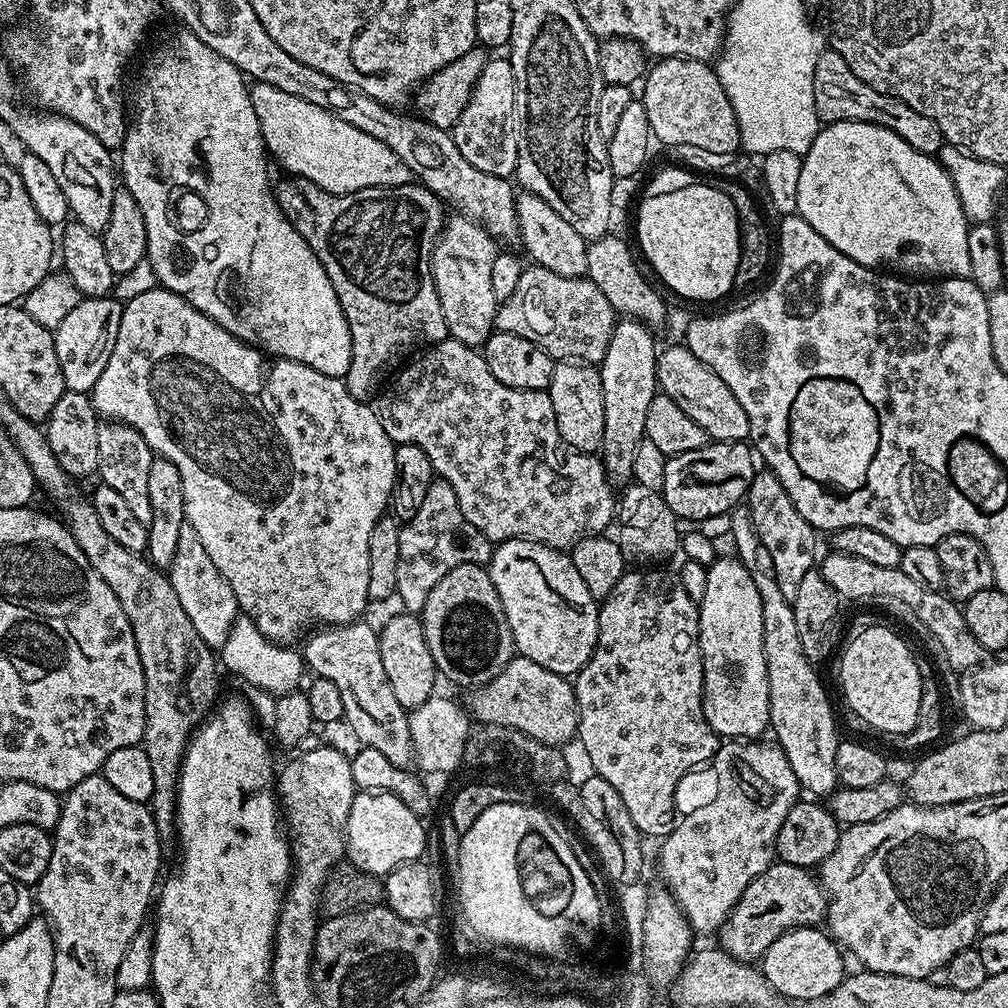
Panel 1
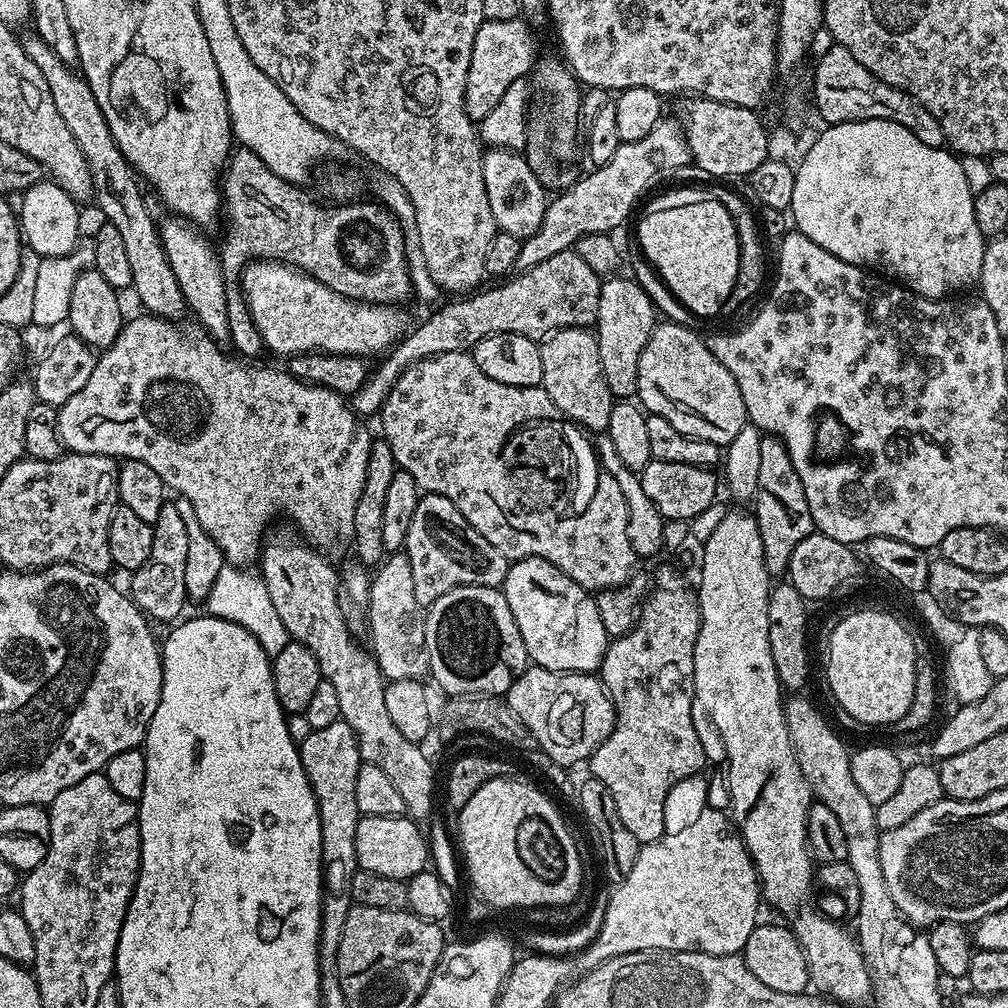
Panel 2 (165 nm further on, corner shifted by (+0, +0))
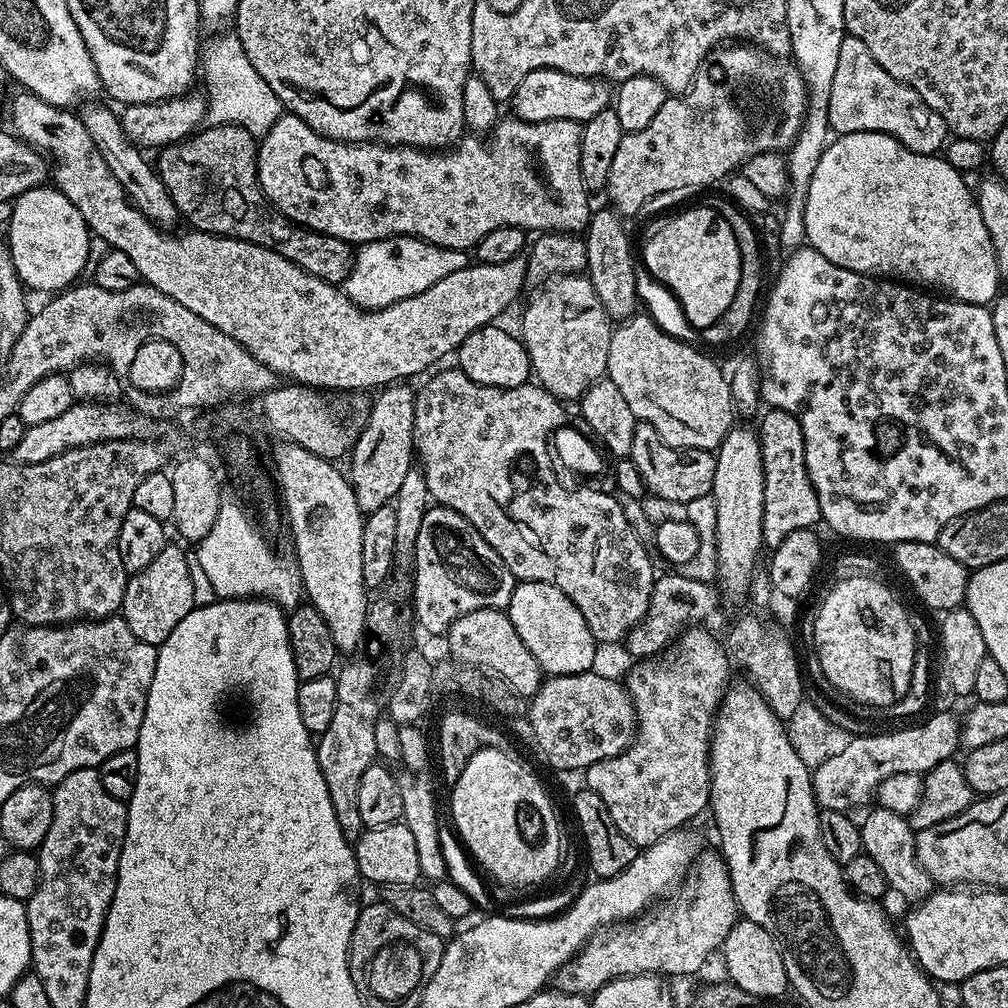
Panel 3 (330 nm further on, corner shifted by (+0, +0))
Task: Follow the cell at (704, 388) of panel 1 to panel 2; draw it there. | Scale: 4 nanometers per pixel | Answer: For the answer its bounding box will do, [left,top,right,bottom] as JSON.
[635,323,748,446]

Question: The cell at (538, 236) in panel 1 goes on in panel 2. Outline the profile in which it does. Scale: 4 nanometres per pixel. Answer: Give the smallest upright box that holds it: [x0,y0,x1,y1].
[482,148,550,242]

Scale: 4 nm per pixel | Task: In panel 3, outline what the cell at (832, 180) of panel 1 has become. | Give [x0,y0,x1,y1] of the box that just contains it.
[805,132,1001,305]

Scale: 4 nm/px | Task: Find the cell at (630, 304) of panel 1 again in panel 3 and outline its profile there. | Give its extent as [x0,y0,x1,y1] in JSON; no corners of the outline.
[256,114,590,250]

